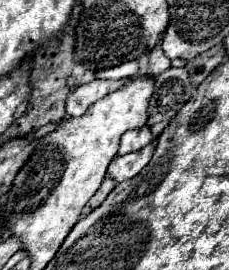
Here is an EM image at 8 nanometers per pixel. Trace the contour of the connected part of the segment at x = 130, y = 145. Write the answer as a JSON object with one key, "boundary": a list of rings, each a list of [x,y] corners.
{"boundary":[[[144,125],[144,127],[140,127],[140,129],[132,129],[132,131],[128,131],[128,133],[122,135],[118,155],[126,155],[126,153],[132,153],[132,151],[140,151],[140,149],[146,147],[152,139],[154,139],[154,137],[152,137],[148,125]]]}

